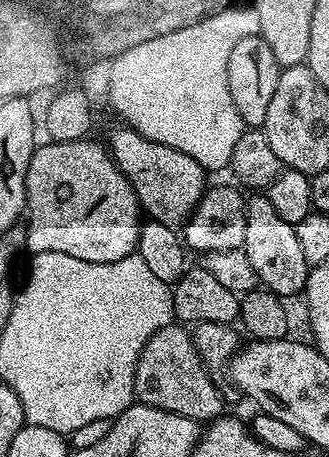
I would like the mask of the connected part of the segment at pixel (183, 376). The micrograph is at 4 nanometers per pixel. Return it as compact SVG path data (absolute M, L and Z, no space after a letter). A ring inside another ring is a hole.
M177 323L155 332L149 342L143 345L135 365L134 391L140 404L173 411L174 414L185 415L200 423L216 419L225 409L223 398L213 387L211 377L197 355L190 332Z

